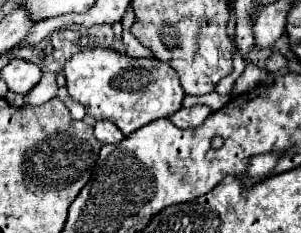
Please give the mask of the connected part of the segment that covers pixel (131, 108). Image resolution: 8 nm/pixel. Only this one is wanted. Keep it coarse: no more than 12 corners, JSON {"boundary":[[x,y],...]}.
{"boundary":[[85,49],[63,69],[73,101],[123,135],[181,109],[163,61]]}

